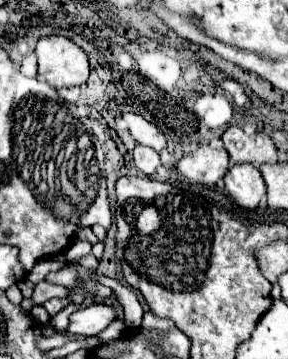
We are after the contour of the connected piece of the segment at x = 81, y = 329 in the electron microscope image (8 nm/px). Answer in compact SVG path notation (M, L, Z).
M94 303L86 309L78 309L70 315L70 325L68 331L82 335L82 337L92 337L104 331L114 319L118 317L116 307L108 303Z

